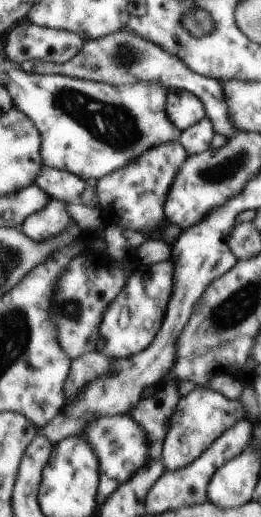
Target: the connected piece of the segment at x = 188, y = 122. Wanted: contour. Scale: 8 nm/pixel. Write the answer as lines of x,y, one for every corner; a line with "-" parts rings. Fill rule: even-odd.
171,89
167,93
167,114
171,122
183,131
203,121
206,115
206,107
189,90

